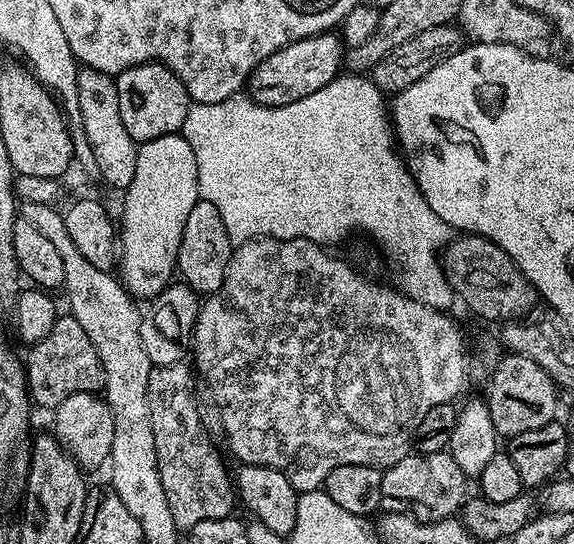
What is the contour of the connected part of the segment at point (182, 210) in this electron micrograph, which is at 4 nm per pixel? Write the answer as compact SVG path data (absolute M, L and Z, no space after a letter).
M180 133L142 141L137 147L135 179L124 190L125 210L119 215L120 280L134 298L157 297L174 280L183 223L199 200L197 164L191 143Z

